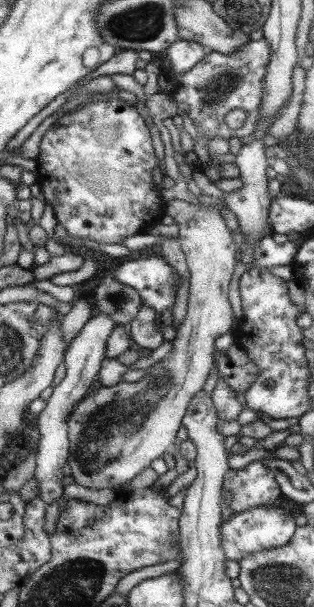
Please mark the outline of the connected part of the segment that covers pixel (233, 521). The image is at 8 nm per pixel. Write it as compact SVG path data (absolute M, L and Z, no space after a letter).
M262 505L252 507L248 511L242 511L231 515L227 521L223 521L220 527L220 537L222 537L222 547L232 561L240 561L242 557L248 557L250 553L256 551L266 551L272 547L282 547L290 542L295 535L296 521L294 513L288 513L284 507L278 505Z

